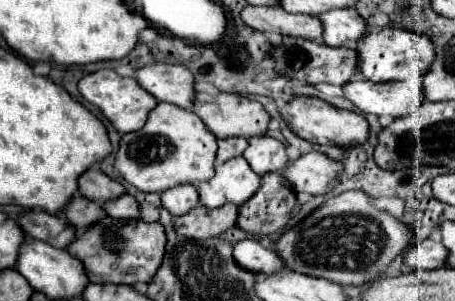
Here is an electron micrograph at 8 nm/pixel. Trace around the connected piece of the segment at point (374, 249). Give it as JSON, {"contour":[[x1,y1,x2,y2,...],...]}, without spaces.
{"contour":[[346,191,346,193,340,193,332,199,328,199,324,205,314,209,306,219,302,219,296,227,288,229,276,241,276,255,284,261,286,269,292,269,296,273,324,277,338,285,364,285,364,283,380,277,382,271,386,269,386,265,394,257,398,257,406,247,410,247,412,239,414,239,414,231,400,219,388,215,386,211,372,207,366,193]]}

